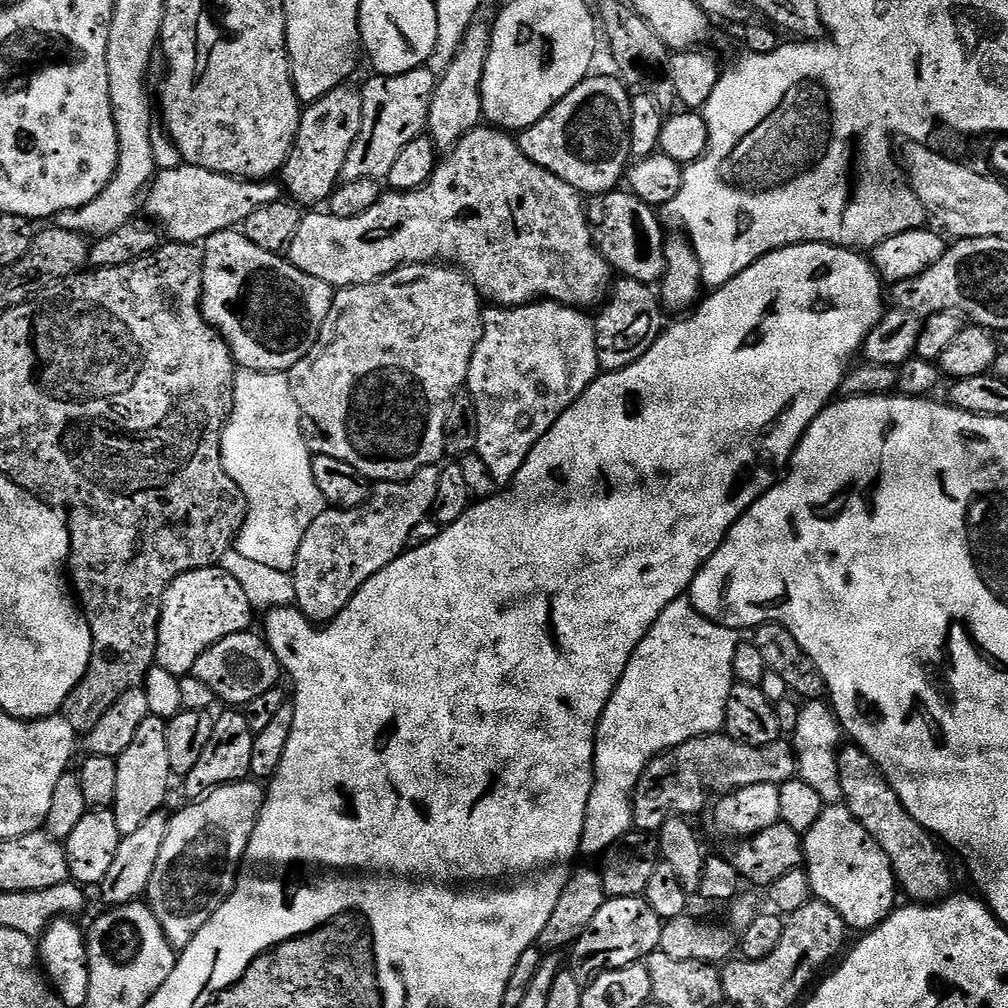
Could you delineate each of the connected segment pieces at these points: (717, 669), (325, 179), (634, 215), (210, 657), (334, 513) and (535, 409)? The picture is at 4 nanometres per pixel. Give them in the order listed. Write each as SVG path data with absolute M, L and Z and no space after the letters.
M681 598L670 602L666 606L666 610L662 610L658 614L654 626L650 626L650 630L642 638L642 642L638 642L638 646L634 650L634 654L630 658L622 678L617 682L616 689L612 691L611 698L606 702L604 712L600 715L600 721L596 727L596 745L594 746L594 758L592 759L592 789L590 790L590 802L586 806L586 818L584 819L582 834L580 835L579 855L581 857L593 856L593 858L599 858L603 856L604 851L611 844L618 842L618 838L622 838L627 832L633 831L632 795L642 770L652 759L666 751L667 748L673 748L682 742L693 740L699 736L710 736L719 733L723 729L724 719L726 718L726 698L730 698L730 690L734 683L732 667L734 666L734 650L738 643L738 637L736 636L737 633L733 629L723 628L720 624L715 624L714 621L706 619L694 607L691 599Z
M341 86L330 90L324 97L309 103L300 113L300 125L292 152L282 169L282 188L297 205L320 206L341 183L342 166L346 166L346 154L358 138L362 126L362 98L354 87Z
M628 190L620 191L603 192L587 201L588 228L592 231L592 242L604 256L608 267L621 277L649 286L655 285L664 271L665 229L660 229L660 220L655 216L657 213L651 204L640 200Z
M255 631L239 632L238 634L230 634L230 638L222 638L214 646L207 648L198 658L198 662L194 662L191 675L198 678L198 682L202 682L211 692L216 695L217 701L223 702L228 706L243 706L250 703L254 698L258 698L258 694L266 694L270 689L277 687L276 679L282 676L280 663L268 648L268 642L263 635L257 634Z
M433 466L418 470L409 480L399 482L380 482L369 491L367 499L356 508L334 508L320 512L318 518L306 530L302 546L298 546L298 558L290 573L293 580L295 607L299 608L304 619L316 626L323 626L339 614L354 598L354 594L378 570L390 566L408 548L410 530L418 522L429 519L432 503L438 492L441 469Z
M545 299L530 304L523 304L517 308L492 306L483 313L480 337L476 339L474 354L470 358L470 366L468 367L466 391L474 402L476 421L478 422L475 455L480 456L482 462L486 462L486 470L490 470L493 481L495 481L497 485L507 486L512 483L512 480L518 474L518 470L522 470L522 466L526 462L530 450L534 450L536 443L551 430L554 426L554 422L558 422L560 415L595 382L597 376L601 375L602 369L598 362L598 350L596 349L596 325L591 319L587 320L584 316L587 315L585 315L581 309L571 308L565 304L559 304L553 300Z

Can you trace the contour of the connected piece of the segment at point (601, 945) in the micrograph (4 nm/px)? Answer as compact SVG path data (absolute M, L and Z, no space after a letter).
M643 896L605 899L602 910L594 914L594 922L590 922L590 926L586 926L583 934L571 945L571 971L580 978L591 978L611 968L641 963L650 953L659 949L664 923L658 914L654 914L654 910L650 910Z

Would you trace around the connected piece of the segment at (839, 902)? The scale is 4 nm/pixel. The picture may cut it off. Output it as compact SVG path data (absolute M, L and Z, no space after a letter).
M843 803L825 807L818 822L803 833L802 867L810 878L813 897L838 910L845 925L857 928L857 933L877 928L897 907L898 885L890 858Z

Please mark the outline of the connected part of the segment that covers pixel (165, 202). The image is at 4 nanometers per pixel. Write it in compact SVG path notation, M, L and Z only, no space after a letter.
M180 162L177 165L177 168L161 167L153 175L152 183L148 185L143 197L142 208L148 211L147 219L155 222L169 241L178 244L196 246L222 230L243 225L254 210L277 203L282 196L281 185L271 179L239 180L233 176L202 170L193 164Z

